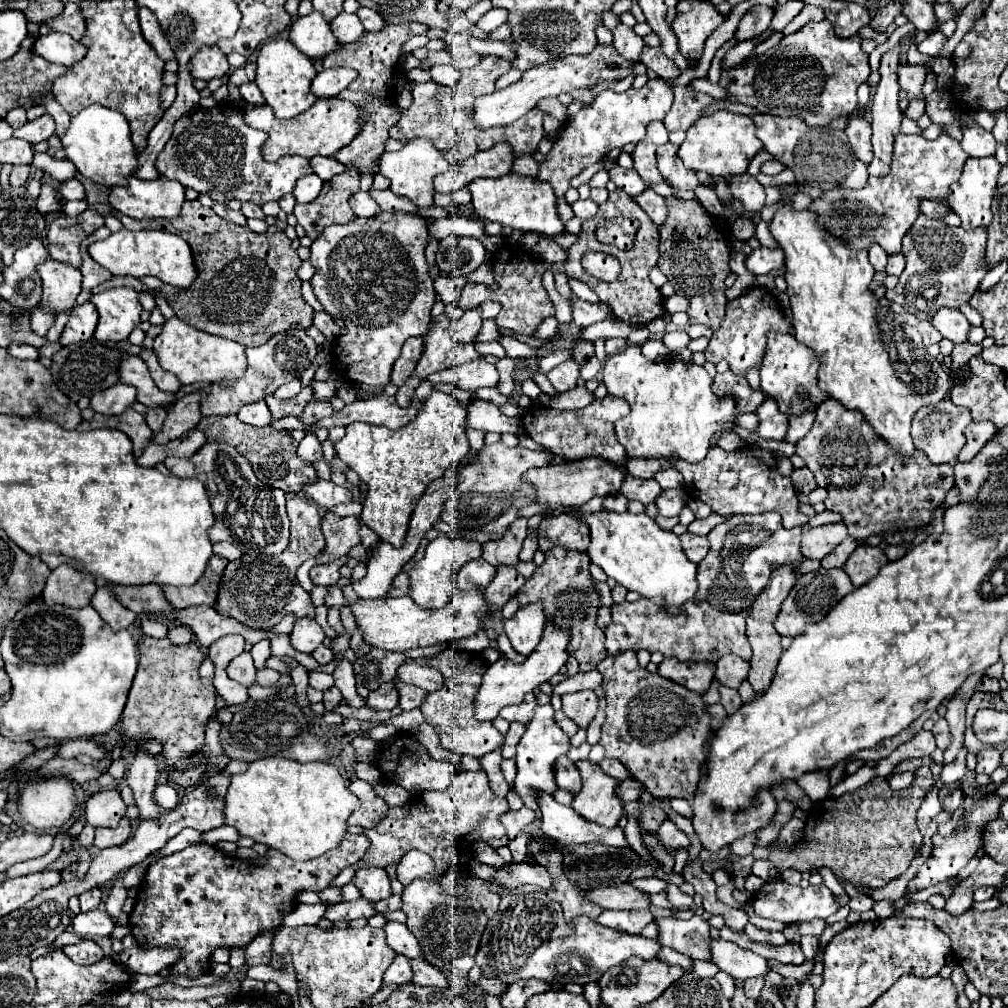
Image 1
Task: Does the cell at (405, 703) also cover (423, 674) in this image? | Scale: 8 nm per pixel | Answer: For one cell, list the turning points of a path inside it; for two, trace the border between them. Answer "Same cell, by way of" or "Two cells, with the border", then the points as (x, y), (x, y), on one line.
Two cells, with the border (397, 676), (399, 678), (402, 678), (402, 681), (410, 683), (410, 685), (415, 685), (416, 687), (419, 687), (420, 689), (427, 691), (427, 693)

